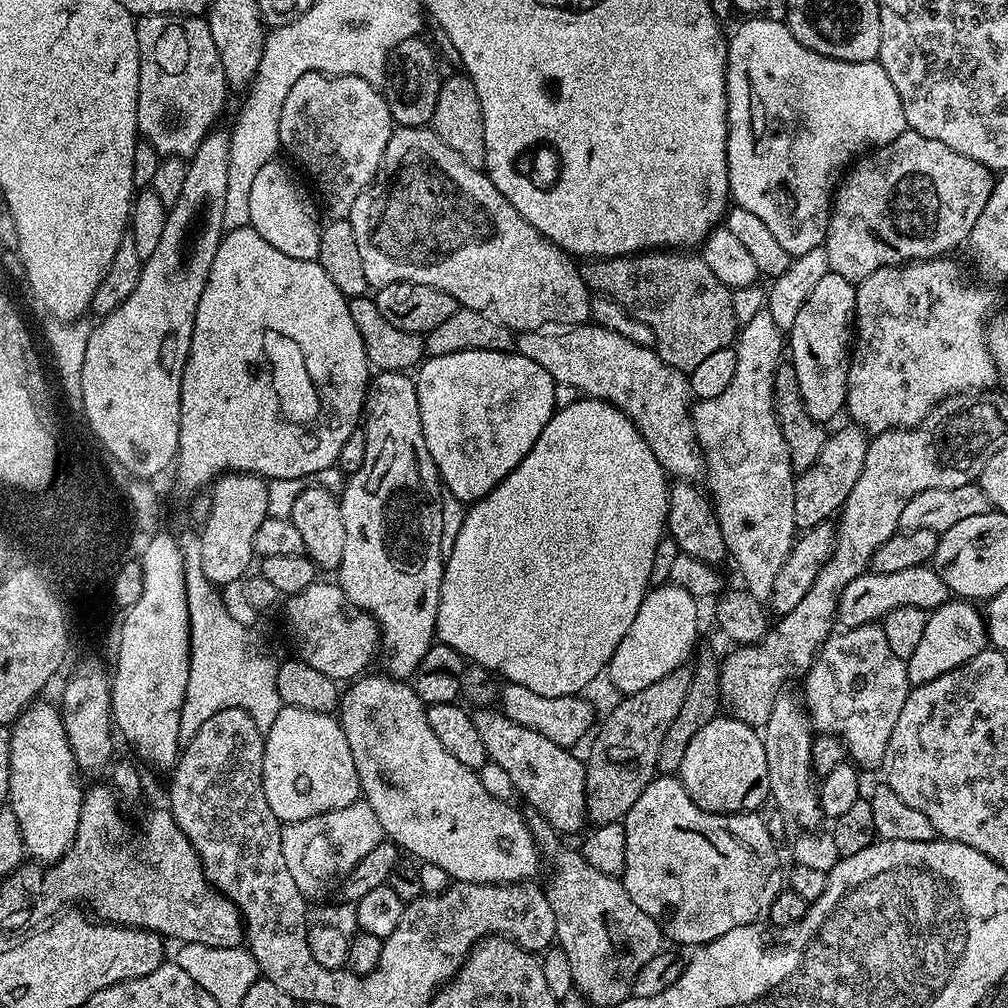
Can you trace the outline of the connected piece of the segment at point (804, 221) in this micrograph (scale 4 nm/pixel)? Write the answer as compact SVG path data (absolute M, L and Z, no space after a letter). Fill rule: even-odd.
M748 18L744 25L737 30L728 40L728 69L726 70L726 98L728 99L728 145L726 146L726 154L728 155L728 190L731 199L737 205L746 210L750 210L750 214L754 214L758 218L762 218L762 222L766 222L766 226L770 229L770 234L774 234L774 238L778 238L782 250L786 250L792 257L798 257L806 254L806 250L814 250L821 247L824 243L824 236L828 233L828 217L834 193L838 187L838 181L841 179L842 173L859 157L861 154L867 153L869 150L881 148L884 144L889 144L894 138L898 138L908 128L906 122L906 114L902 110L902 102L898 98L898 90L894 90L894 82L890 82L890 78L886 74L886 70L876 60L867 60L866 62L846 62L845 60L835 60L829 56L818 54L814 50L810 50L806 46L802 46L802 42L798 42L798 38L794 38L794 34L790 34L787 23L783 19L780 20L760 20L764 18Z

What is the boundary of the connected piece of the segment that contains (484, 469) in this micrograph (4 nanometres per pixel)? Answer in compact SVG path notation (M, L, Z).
M487 348L428 356L419 365L414 379L426 450L430 450L430 458L434 458L441 485L446 486L448 494L463 502L475 502L488 496L490 490L494 490L494 486L498 486L502 478L506 478L506 474L530 454L534 442L538 442L538 434L542 434L546 422L550 422L557 409L554 398L556 381L538 366L538 362L512 350L494 352Z

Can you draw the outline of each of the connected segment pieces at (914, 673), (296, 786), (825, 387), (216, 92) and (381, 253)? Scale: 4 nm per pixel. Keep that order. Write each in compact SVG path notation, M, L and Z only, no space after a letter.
M949 598L937 608L928 612L926 631L922 642L914 649L914 654L906 662L909 685L925 684L966 662L970 662L989 647L988 625L983 611L967 598Z
M281 707L276 712L274 726L266 729L264 737L264 793L270 810L281 822L305 820L342 806L350 806L361 799L360 779L354 766L354 754L350 754L350 742L340 728L335 715L314 714L310 710Z
M828 271L822 282L814 286L802 310L798 310L798 318L794 318L790 333L790 362L796 371L802 402L810 418L817 422L829 422L835 418L836 408L844 408L848 389L850 333L854 328L855 310L856 284L842 278L842 274Z
M144 72L144 88L138 86L138 114L136 130L148 145L161 157L178 156L191 158L202 146L208 133L217 127L216 119L224 108L224 99L230 96L228 85L222 88L176 88L176 76L152 76L152 72Z
M397 127L393 131L390 142L386 142L386 154L378 183L356 199L346 219L352 223L354 242L358 242L358 255L362 257L362 266L369 289L379 290L398 282L434 286L438 290L446 290L446 294L454 297L459 307L491 316L493 320L498 321L505 328L511 328L516 334L544 330L549 326L582 324L591 317L592 301L588 287L580 277L577 261L562 251L555 242L545 238L534 226L530 226L530 222L526 222L526 218L522 218L522 214L518 214L518 210L514 210L514 206L506 202L506 198L500 193L498 186L494 186L487 172L474 166L466 166L466 162L462 162L462 158L458 158L458 154L454 154L454 150L450 150L450 146L446 146L446 142L442 142L442 138L438 138L438 134L433 132L431 127Z

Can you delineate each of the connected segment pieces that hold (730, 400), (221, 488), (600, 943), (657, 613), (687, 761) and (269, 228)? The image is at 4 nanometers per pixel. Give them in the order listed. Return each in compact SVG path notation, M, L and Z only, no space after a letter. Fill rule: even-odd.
M765 310L742 325L734 347L736 365L730 386L718 398L696 400L690 411L696 443L704 453L707 491L722 530L724 547L731 550L731 559L733 556L744 560L740 564L743 587L764 602L771 597L774 578L778 578L778 570L782 570L788 557L787 547L772 547L783 540L795 541L798 536L794 514L796 476L772 405L774 370L782 363L780 351L785 351L786 340ZM743 544L752 548L740 548ZM759 544L764 548L756 548Z
M225 472L212 481L210 491L212 505L198 535L202 574L212 584L223 586L235 580L243 581L249 575L252 560L254 564L255 536L263 520L269 517L268 485L264 477L250 472Z
M532 814L526 821L537 848L547 859L548 856L552 859L552 877L546 883L546 891L556 919L556 940L559 947L566 950L566 958L570 958L570 970L576 968L574 985L584 984L579 995L588 1001L592 996L592 964L596 964L596 948L604 952L604 964L616 964L616 948L620 948L624 956L632 956L632 960L640 956L640 960L650 962L650 958L661 951L661 930L650 914L642 914L642 910L630 902L630 894L626 894L617 877L594 870L575 847L563 848L561 837L546 818Z
M671 582L653 587L645 595L634 622L630 622L630 630L626 630L626 638L618 642L608 661L606 676L612 679L613 686L620 694L631 694L646 690L646 686L654 686L658 678L666 678L666 674L687 661L684 659L688 655L688 659L693 655L697 647L696 623L700 620L696 604L697 597Z
M727 714L717 715L686 747L678 771L680 785L707 812L754 812L770 800L770 770L766 770L764 737L746 722Z
M280 162L262 166L250 189L250 226L258 234L262 234L262 238L266 238L266 242L270 242L274 250L282 250L282 254L290 254L290 258L318 261L322 216L313 193L305 188Z

